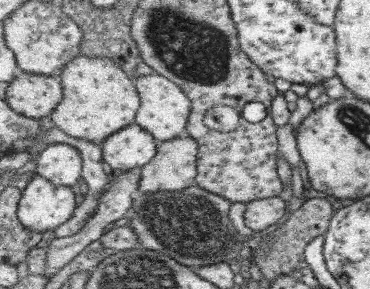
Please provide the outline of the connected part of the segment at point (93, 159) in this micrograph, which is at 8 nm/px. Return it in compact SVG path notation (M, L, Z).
M62 129L45 131L41 136L41 148L50 144L66 143L76 146L83 154L83 179L86 185L81 193L79 207L70 221L54 231L56 238L76 235L86 227L86 223L92 219L94 211L100 205L100 197L106 193L111 183L108 173L104 171L103 149L98 143L78 139L64 133Z

